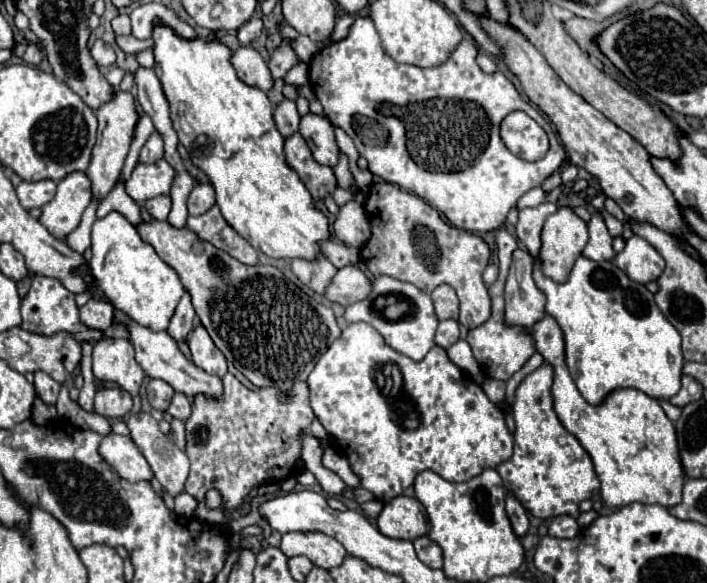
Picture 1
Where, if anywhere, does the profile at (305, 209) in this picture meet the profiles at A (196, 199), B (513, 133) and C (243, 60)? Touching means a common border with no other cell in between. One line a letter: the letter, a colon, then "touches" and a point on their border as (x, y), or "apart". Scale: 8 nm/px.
A: touches (214, 191)
B: apart
C: touches (240, 78)

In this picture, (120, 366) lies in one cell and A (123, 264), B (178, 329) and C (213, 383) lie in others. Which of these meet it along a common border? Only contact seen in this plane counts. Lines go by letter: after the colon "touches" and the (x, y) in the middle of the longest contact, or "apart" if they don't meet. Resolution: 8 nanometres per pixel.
A: apart
B: apart
C: touches (136, 359)

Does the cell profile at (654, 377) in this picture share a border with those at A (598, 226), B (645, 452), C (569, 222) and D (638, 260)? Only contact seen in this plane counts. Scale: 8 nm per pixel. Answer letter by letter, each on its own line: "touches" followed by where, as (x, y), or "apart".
A: touches (595, 260)
B: touches (574, 380)
C: touches (551, 278)
D: touches (626, 273)

